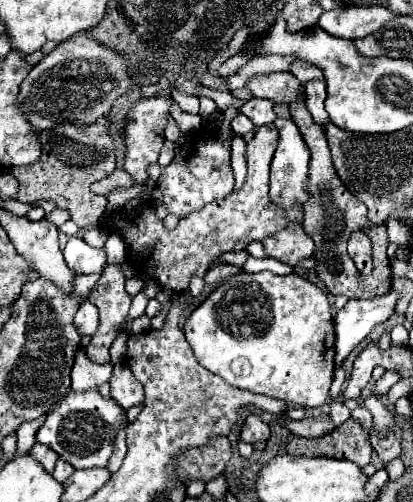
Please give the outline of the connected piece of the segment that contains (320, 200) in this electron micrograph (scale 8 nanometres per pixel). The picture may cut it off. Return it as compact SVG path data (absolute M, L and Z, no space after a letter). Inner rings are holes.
M304 96L296 102L292 102L290 106L290 114L292 120L296 122L296 126L300 128L306 146L310 148L310 198L308 202L302 206L304 208L304 220L302 220L302 228L306 230L306 234L314 240L316 250L314 250L314 260L316 260L316 272L320 276L320 280L326 284L330 294L344 294L346 298L364 298L364 300L372 300L372 298L380 298L382 294L388 294L390 286L392 286L392 272L390 272L390 260L386 256L386 248L388 248L388 234L386 234L386 226L372 226L368 222L368 210L366 206L352 196L346 186L340 182L332 160L330 160L330 148L324 136L322 126L318 126L312 116L308 114L306 106L304 106ZM356 230L364 230L368 232L368 236L372 238L372 259L373 268L369 275L362 276L352 258L346 252L346 244L352 232Z

